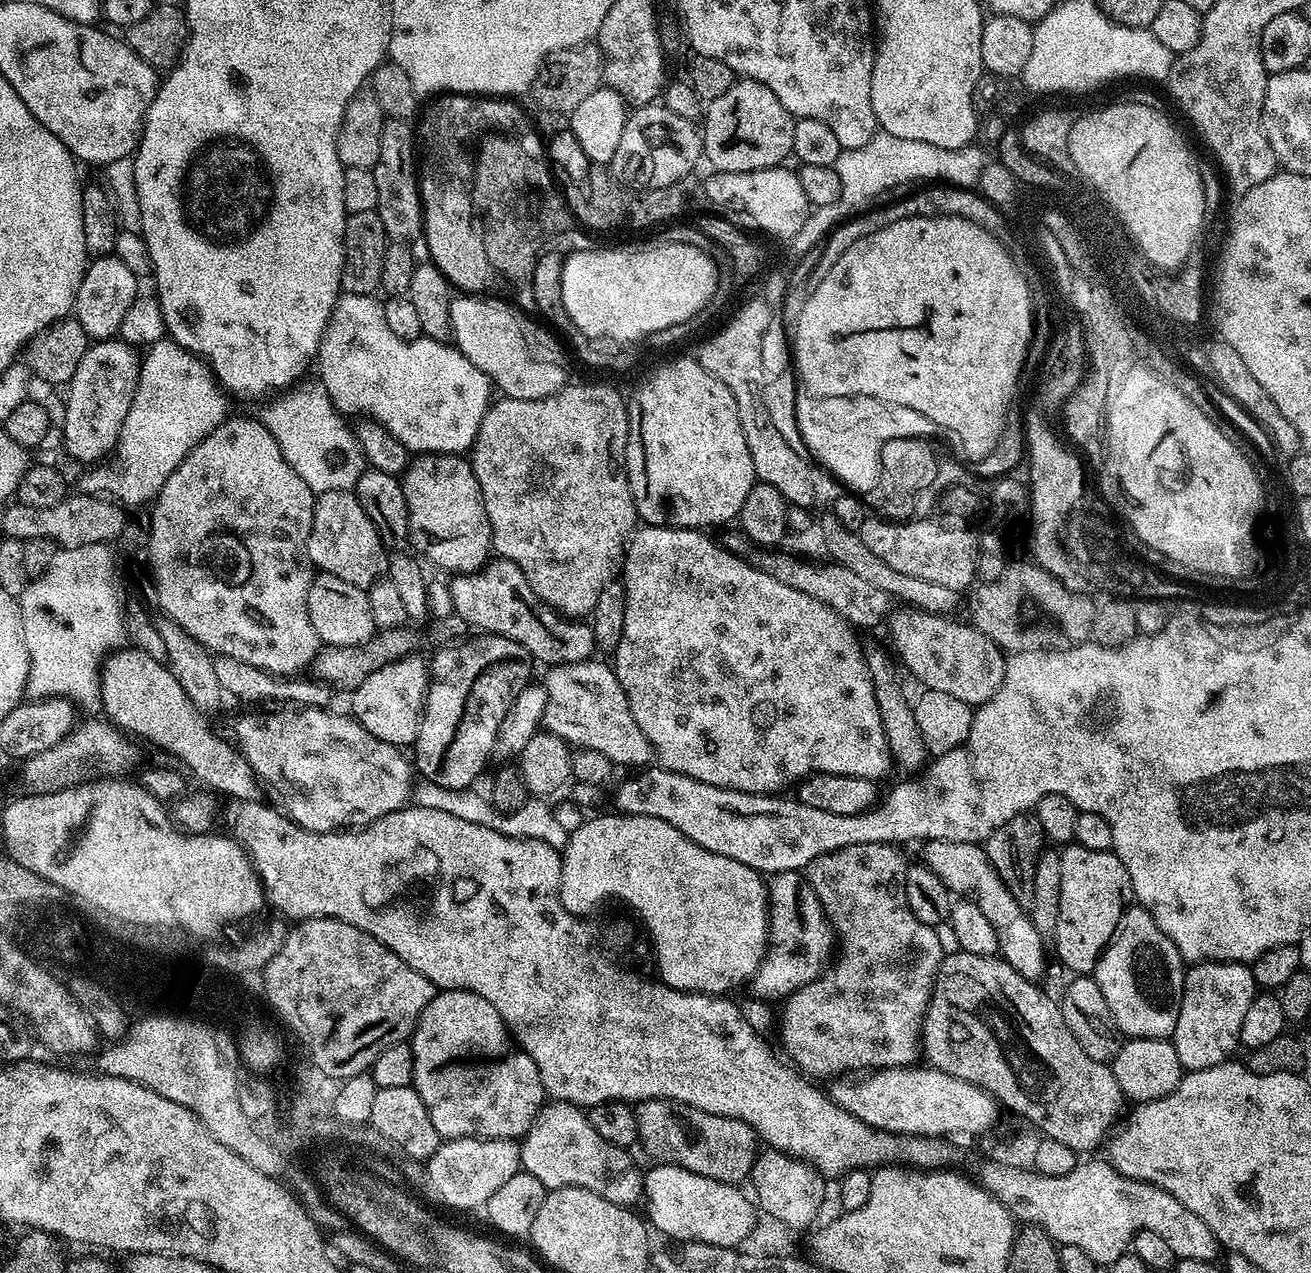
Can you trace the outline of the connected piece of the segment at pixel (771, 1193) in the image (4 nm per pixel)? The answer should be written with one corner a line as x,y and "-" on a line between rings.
764,1150
757,1155
750,1177
759,1211
781,1219
795,1230
801,1230
815,1218
824,1200
824,1183
825,1177
807,1160
797,1160
786,1152
775,1150

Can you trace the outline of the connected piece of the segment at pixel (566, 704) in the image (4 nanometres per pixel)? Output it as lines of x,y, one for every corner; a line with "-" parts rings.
589,658
578,662
577,664
558,664
547,669
548,677
542,680
542,685
548,692
548,701
546,702
545,714
543,718
543,727
547,731
554,733
556,736
562,737
569,745
576,748
589,748
590,750
599,750
600,753
606,754
606,758
610,758
613,765
620,764
640,764
636,766
644,766
653,759
652,743
646,738
646,734
642,734
642,730
638,730
638,722
634,722
634,714
630,714
630,706
626,702
626,694
622,690
622,686
618,682
615,671
611,667
608,668
604,664
599,664
596,658

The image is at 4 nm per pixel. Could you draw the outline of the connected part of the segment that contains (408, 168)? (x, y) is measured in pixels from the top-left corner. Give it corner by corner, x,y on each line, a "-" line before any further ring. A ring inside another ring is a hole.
385,119
382,126
382,147
372,173
374,182
378,182
378,206
375,212
382,218
382,226
386,226
393,241
411,241
411,236
415,232
417,235
422,228
422,205
418,160
414,155
414,128
409,121

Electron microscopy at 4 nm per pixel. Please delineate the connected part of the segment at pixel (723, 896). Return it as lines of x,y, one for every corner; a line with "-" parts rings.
611,814
612,816
596,816
585,819
584,824
574,830
568,837
568,845
562,850
560,862
560,897
565,912
572,912
575,916
586,916
595,913
595,908
603,900
613,896
616,900
625,900
631,911
638,917
639,923
646,927
646,934
652,939
652,945
656,951
655,969
659,973
659,979
680,992
703,992
709,996
719,997
728,994
731,988
739,984
747,985
760,969
760,963
764,961
764,951
768,949
768,889
761,873
754,871
737,860
726,858
722,854
714,854
702,846
698,846
692,840
686,839
674,826
662,822
662,818
650,818
649,816
626,816
623,814

